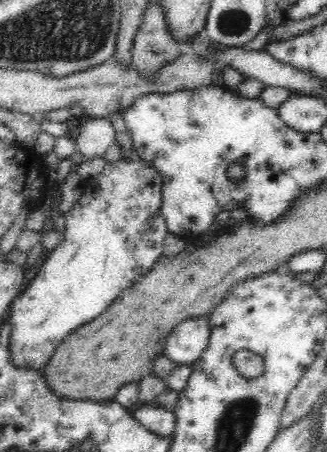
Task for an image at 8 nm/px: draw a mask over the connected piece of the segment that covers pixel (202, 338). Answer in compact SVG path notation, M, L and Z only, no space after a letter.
M207 317L184 320L166 336L163 357L171 360L176 366L192 367L207 348L208 340Z

